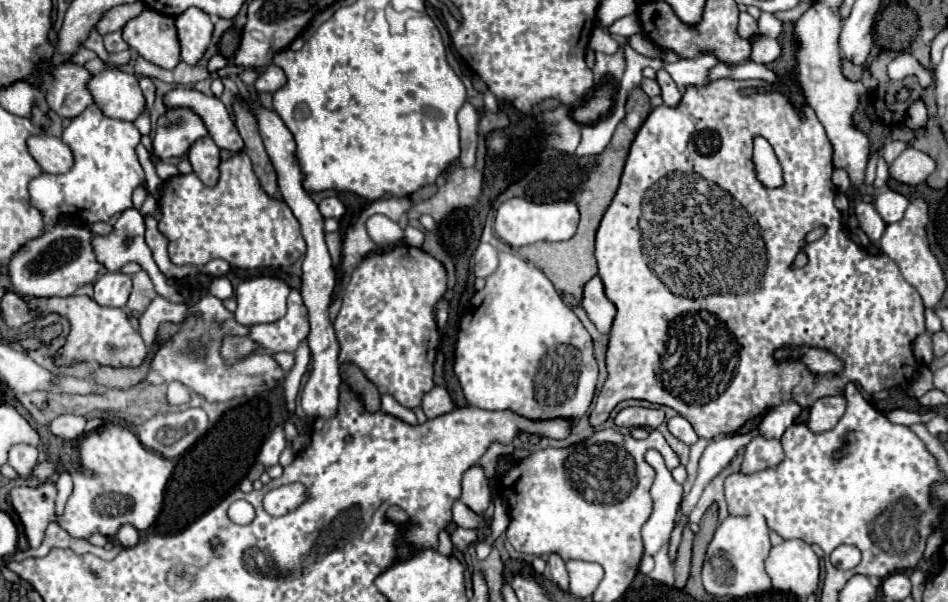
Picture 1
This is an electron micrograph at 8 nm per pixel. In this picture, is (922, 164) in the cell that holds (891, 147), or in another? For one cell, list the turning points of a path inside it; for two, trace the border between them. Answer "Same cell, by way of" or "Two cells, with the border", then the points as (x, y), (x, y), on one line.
Two cells, with the border (888, 165), (891, 165), (891, 162), (893, 162), (895, 158), (898, 158), (903, 153), (903, 150), (905, 150), (905, 148), (908, 148), (909, 144)

